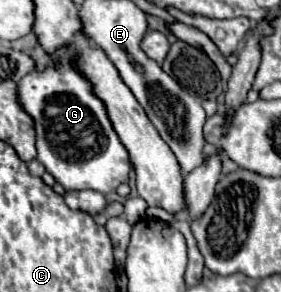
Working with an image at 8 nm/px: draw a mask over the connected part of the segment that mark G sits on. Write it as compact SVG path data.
M67 56L57 60L57 68L47 68L43 72L33 70L19 82L19 102L35 120L37 130L37 160L45 166L45 170L65 188L65 190L97 190L101 194L115 192L121 182L127 182L131 162L125 146L119 142L105 106L91 92L91 84L75 70L75 56Z

